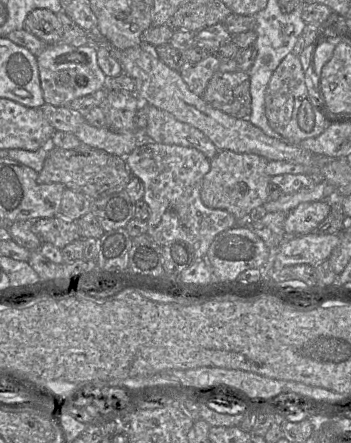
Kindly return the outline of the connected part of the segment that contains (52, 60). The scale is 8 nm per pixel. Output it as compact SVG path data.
M94 41L79 47L63 42L49 44L36 59L43 99L47 104L66 106L73 99L105 88L106 76L98 66Z

